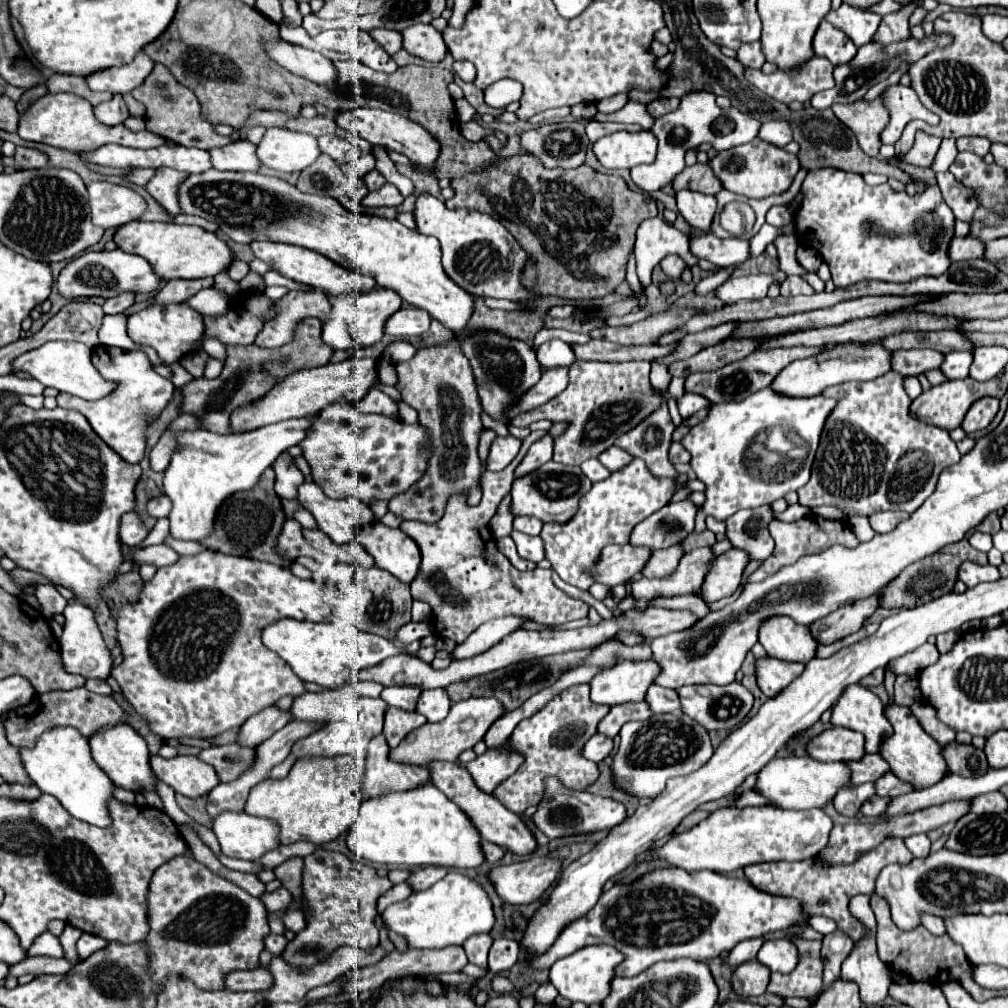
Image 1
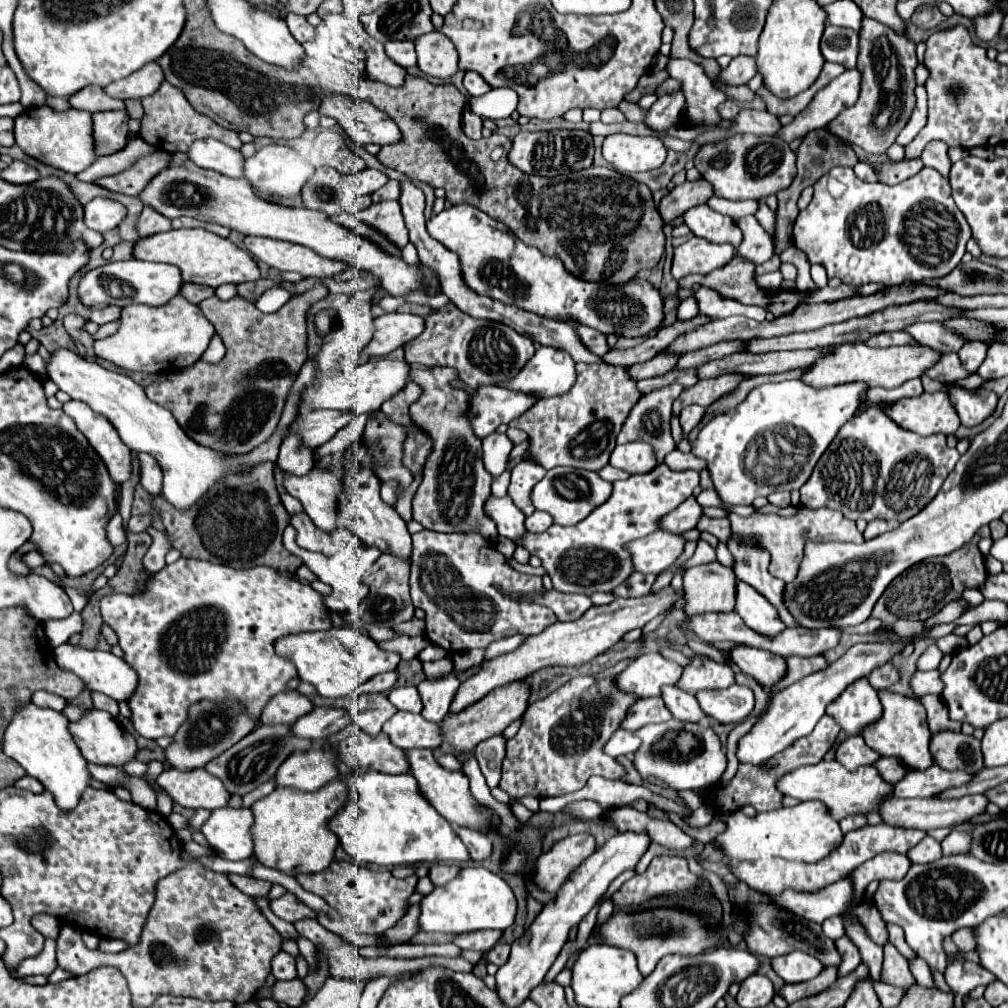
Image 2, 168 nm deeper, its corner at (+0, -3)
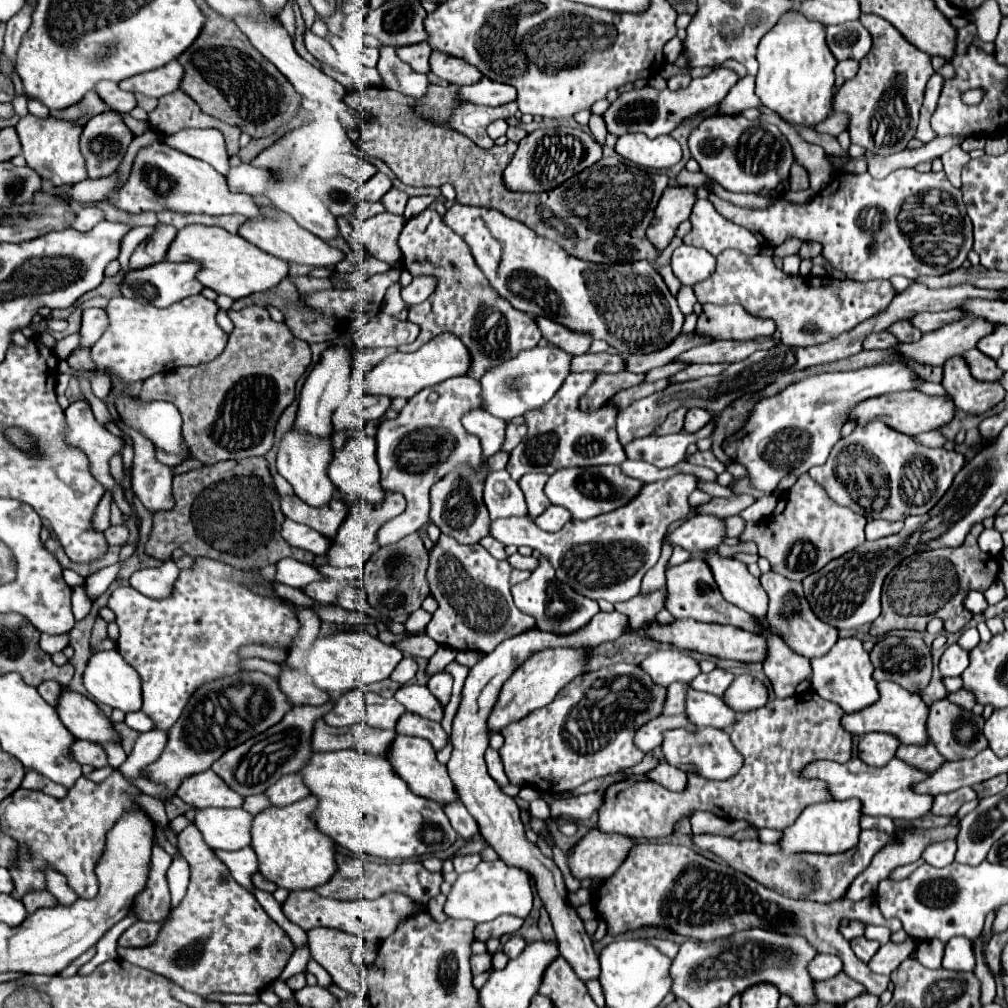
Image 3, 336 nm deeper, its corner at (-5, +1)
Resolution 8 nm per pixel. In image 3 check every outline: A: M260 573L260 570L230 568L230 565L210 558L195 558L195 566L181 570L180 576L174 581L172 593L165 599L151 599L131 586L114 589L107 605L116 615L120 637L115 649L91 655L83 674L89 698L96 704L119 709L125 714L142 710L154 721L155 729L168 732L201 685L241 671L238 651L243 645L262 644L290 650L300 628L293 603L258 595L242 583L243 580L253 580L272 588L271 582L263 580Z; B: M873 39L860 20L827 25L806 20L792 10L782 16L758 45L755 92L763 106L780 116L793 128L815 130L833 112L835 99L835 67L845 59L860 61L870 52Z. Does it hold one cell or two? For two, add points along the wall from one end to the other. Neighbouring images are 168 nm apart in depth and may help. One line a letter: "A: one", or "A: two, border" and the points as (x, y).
A: two, border (115, 648), (138, 675), (141, 688), (141, 709)
B: two, border (825, 26), (825, 43), (831, 54), (839, 61)

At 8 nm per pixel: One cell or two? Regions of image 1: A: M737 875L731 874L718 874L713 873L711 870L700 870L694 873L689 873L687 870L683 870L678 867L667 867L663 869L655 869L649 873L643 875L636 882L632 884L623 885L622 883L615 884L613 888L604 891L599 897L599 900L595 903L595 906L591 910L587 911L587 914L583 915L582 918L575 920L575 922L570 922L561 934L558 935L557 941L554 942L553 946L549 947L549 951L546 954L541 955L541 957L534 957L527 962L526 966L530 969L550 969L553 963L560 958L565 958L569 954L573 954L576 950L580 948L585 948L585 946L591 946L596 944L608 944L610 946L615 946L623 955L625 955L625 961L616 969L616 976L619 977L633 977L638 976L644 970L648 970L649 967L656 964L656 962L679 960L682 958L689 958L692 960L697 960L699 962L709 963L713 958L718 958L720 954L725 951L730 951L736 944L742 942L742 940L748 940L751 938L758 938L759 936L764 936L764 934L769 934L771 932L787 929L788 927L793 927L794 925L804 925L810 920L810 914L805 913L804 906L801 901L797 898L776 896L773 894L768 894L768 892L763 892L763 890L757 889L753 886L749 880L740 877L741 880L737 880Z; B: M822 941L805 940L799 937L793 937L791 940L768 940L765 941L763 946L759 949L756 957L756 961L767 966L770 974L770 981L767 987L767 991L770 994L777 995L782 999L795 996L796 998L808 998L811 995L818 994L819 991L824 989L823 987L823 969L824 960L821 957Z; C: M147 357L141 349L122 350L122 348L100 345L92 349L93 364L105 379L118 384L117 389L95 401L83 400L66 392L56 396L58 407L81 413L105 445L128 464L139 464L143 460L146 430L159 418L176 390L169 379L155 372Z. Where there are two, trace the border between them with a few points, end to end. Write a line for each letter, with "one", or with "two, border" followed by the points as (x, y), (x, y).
A: one
B: two, border (791, 939), (797, 949), (796, 966), (788, 973), (772, 973)
C: one

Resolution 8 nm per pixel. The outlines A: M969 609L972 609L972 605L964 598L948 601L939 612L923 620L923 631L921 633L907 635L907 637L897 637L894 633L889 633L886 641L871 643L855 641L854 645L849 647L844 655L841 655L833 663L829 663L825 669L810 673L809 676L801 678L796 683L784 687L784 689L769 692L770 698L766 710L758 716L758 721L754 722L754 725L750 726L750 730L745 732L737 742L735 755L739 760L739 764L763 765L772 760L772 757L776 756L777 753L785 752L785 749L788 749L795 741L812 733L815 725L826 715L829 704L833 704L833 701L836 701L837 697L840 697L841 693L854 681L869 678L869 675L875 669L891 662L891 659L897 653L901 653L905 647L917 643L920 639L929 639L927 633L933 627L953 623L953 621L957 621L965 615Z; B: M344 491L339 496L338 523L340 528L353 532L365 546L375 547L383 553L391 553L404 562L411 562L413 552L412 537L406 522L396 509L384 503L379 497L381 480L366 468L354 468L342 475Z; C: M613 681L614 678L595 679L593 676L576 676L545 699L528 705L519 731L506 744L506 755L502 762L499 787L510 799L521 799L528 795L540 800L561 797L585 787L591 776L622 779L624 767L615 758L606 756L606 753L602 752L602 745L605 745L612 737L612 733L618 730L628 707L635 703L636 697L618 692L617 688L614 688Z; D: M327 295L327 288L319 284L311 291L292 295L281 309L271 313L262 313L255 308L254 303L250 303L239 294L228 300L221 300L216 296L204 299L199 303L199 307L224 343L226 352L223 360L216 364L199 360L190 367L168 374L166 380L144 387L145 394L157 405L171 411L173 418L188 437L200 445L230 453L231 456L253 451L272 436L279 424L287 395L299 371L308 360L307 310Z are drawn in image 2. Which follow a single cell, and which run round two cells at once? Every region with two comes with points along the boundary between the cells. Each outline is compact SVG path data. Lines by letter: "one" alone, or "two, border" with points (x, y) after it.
A: one
B: one
C: one
D: one

